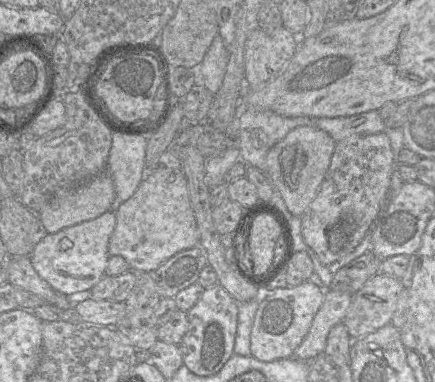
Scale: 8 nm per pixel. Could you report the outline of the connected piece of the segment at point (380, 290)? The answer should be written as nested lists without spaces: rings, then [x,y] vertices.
[[[378,272],[353,294],[344,324],[355,338],[390,324],[403,285],[399,279]]]

